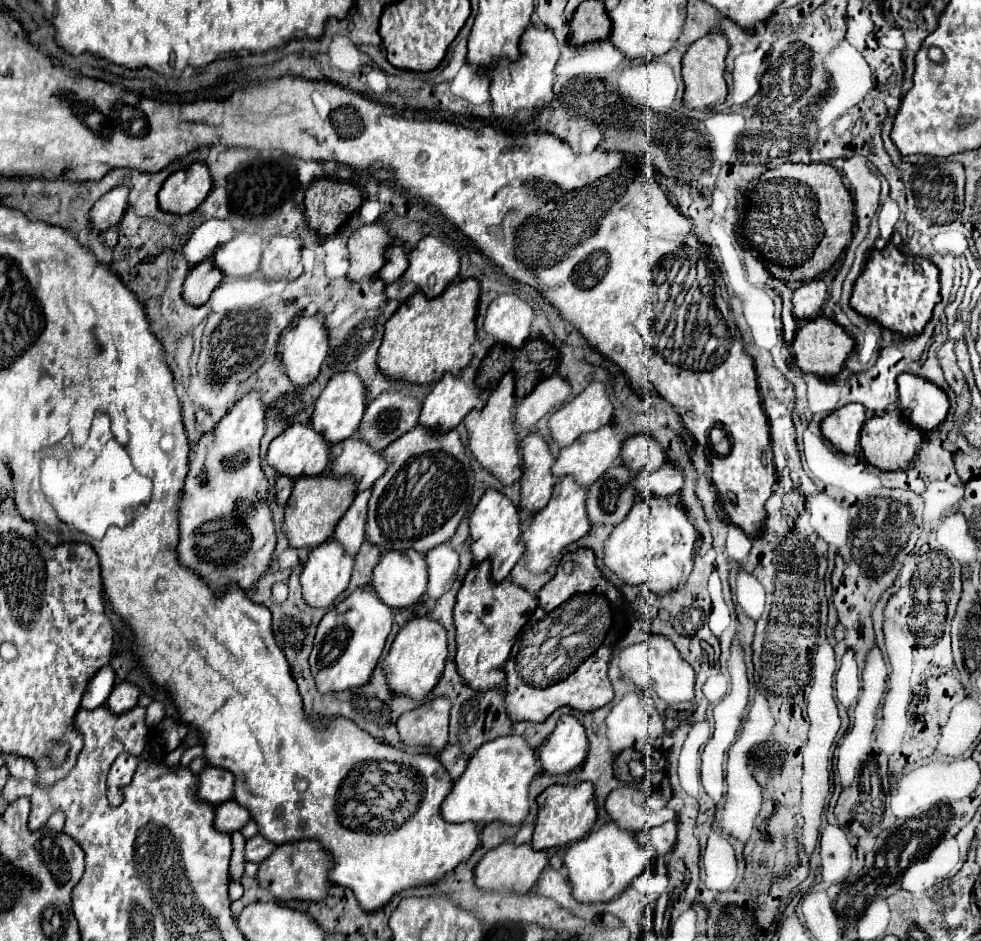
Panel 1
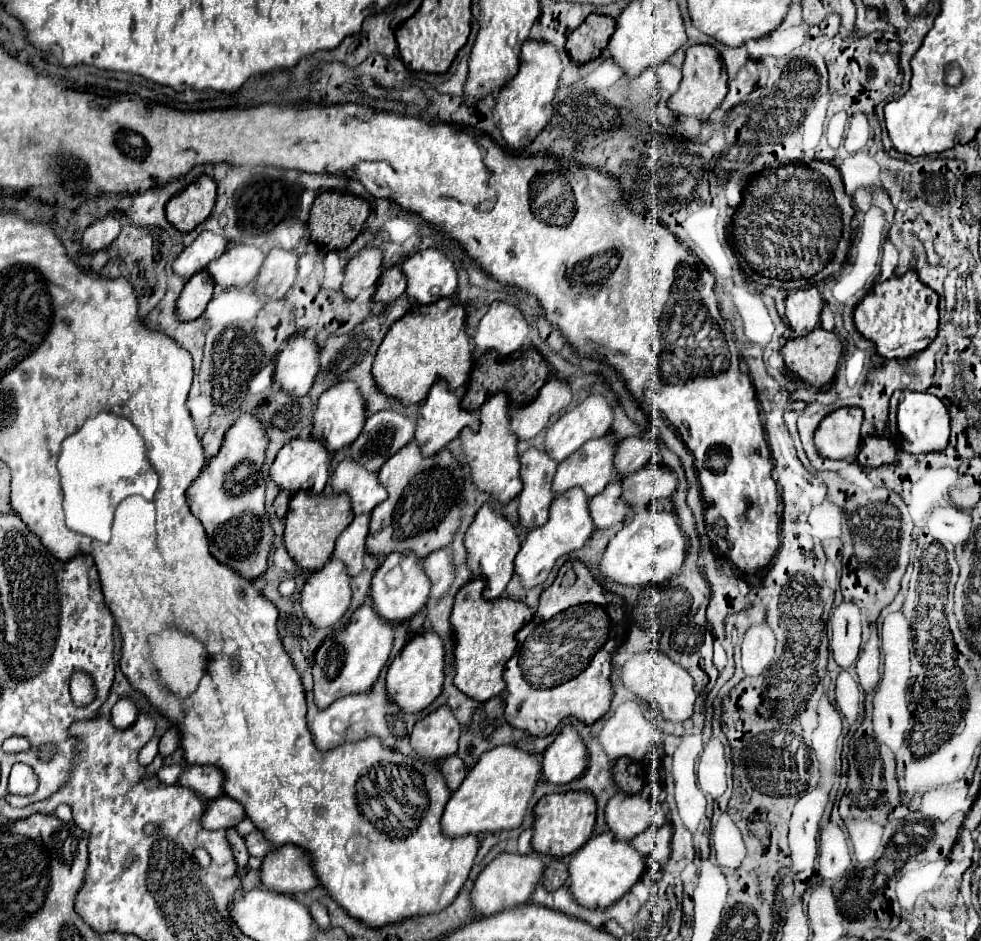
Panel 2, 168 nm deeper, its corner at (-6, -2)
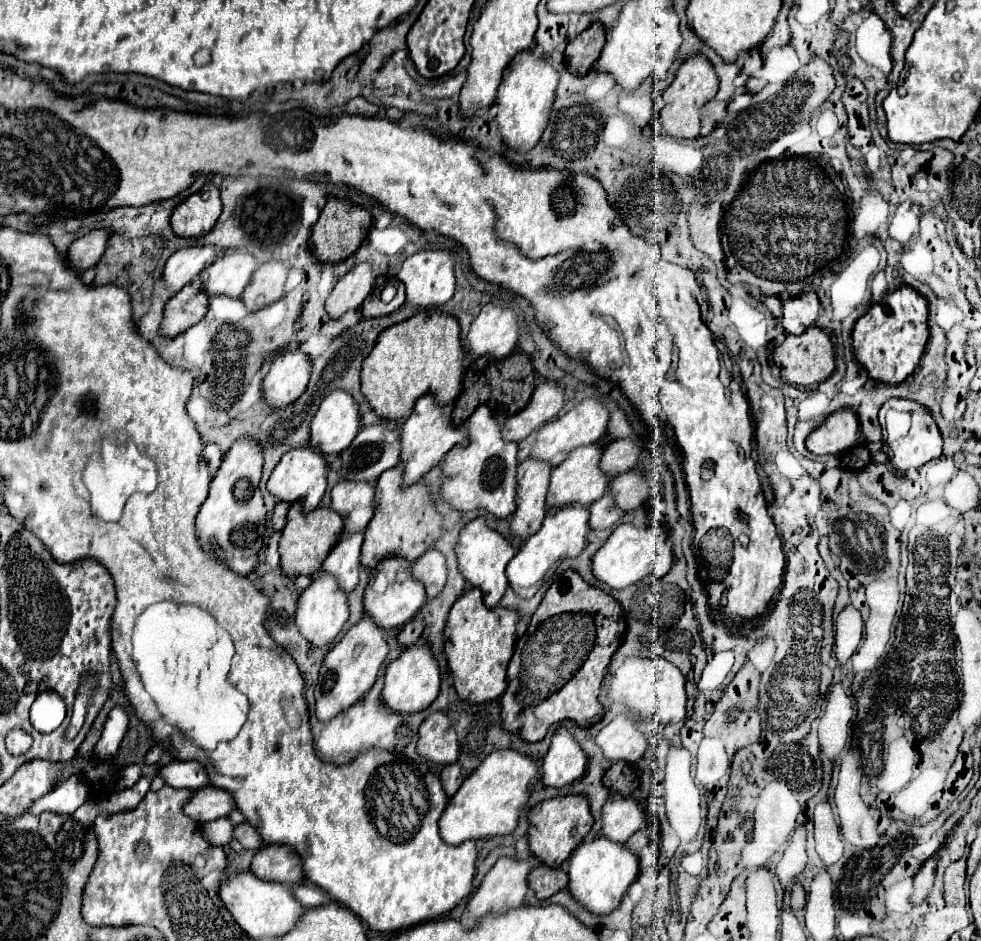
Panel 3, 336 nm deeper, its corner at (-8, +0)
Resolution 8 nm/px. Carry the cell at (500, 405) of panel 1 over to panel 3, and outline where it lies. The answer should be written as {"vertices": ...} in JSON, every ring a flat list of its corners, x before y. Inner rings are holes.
{"vertices":[[478,406,478,410,468,418,468,446,454,446,444,460,444,474,448,478,444,478,442,482,442,498,454,506,456,510,476,510,476,508,484,508,486,512,498,516,498,518,506,518,510,514,514,514,516,508,516,442,504,442,502,440,502,428,496,422,492,410,488,406]]}

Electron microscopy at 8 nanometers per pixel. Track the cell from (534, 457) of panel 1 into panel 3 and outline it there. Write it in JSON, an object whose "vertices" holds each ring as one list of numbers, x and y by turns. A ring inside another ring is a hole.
{"vertices":[[526,458,518,466,518,496,516,496,516,512,510,522,510,530,514,536,522,540,530,538,540,530,542,520,546,516,546,492,550,482,552,466,538,458]]}

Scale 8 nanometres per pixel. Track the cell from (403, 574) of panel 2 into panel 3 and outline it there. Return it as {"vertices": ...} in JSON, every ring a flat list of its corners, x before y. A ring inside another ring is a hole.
{"vertices":[[386,558,372,570,368,590,364,592,364,610,376,624,380,624,380,628,398,628,406,624,422,608,424,602,424,584,412,576,410,562,406,558]]}

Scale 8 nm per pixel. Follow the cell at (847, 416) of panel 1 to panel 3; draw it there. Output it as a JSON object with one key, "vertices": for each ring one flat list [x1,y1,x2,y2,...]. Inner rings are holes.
{"vertices":[[848,408,832,412,826,422,806,438,812,454,840,454,858,444,862,432,856,414]]}

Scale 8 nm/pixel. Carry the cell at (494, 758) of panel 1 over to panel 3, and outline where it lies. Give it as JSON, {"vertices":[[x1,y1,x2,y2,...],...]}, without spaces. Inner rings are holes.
{"vertices":[[512,748,496,750,464,780,458,794,450,798,440,818,440,838,446,844,460,844,464,840,480,840,512,834,518,826,520,808,528,802,530,786,540,778,538,764]]}

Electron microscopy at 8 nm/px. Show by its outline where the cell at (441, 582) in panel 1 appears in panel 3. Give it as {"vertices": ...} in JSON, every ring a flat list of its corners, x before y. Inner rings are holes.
{"vertices":[[430,548,412,562,412,574,426,586,428,598,434,598,446,584,446,560,436,548]]}

